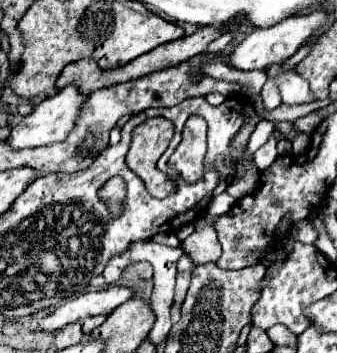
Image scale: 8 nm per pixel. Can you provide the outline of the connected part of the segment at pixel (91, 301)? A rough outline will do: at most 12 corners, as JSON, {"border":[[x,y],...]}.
{"border":[[129,288],[87,292],[53,310],[43,332],[105,314],[131,298]]}

